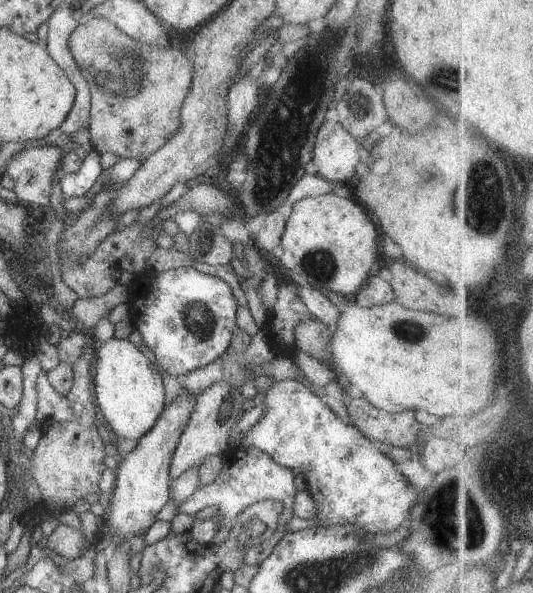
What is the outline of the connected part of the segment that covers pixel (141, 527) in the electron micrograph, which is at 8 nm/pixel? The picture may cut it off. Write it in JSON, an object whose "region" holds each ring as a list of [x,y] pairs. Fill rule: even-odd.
{"region":[[[184,391],[170,405],[166,405],[156,425],[138,439],[136,447],[118,458],[119,466],[114,470],[116,487],[110,495],[110,508],[106,512],[105,520],[109,530],[108,539],[114,539],[116,543],[129,544],[132,537],[146,533],[156,522],[156,515],[170,500],[172,479],[169,467],[172,454],[190,419],[194,405],[194,396]]]}

